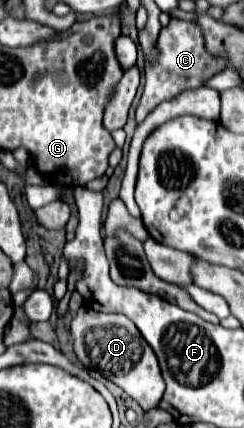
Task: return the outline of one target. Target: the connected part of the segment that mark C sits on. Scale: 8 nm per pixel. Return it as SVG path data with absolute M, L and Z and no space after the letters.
M172 18L170 24L162 28L160 38L158 38L158 50L160 50L158 60L154 64L146 62L146 84L144 84L144 94L136 110L136 122L142 122L142 118L146 118L150 110L154 110L154 106L178 96L182 90L204 86L210 74L216 74L218 70L226 66L222 58L210 56L206 52L200 28L194 22L186 22L186 20Z

